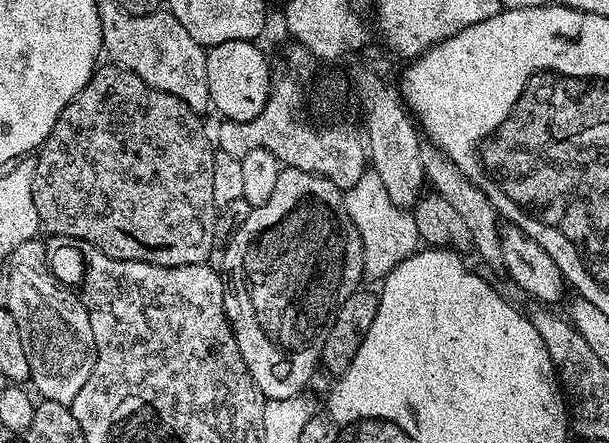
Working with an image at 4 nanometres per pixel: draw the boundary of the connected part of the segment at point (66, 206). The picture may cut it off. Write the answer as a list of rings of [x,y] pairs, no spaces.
[[[99,65],[88,80],[88,84],[84,84],[82,91],[66,105],[64,112],[60,112],[56,124],[52,124],[52,132],[48,132],[48,136],[37,151],[32,200],[36,204],[39,227],[47,235],[68,236],[75,242],[85,244],[87,247],[92,246],[90,248],[104,252],[116,260],[136,260],[161,266],[191,266],[192,264],[209,263],[210,253],[214,250],[214,221],[217,220],[220,210],[212,200],[213,158],[216,146],[211,135],[210,138],[206,135],[202,121],[200,115],[192,108],[188,108],[184,100],[144,84],[140,76],[128,72],[123,66]]]

